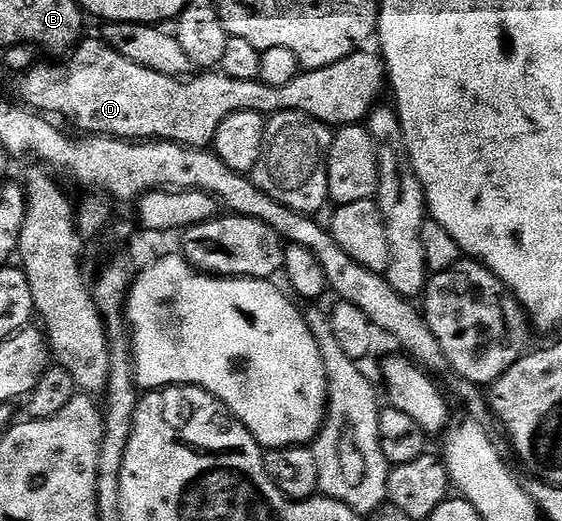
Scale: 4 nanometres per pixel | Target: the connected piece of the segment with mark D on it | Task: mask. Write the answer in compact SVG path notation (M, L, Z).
M98 37L83 38L73 48L70 57L66 67L35 65L25 72L21 76L21 102L39 113L55 111L66 119L74 119L82 133L113 135L116 139L131 141L165 141L203 149L213 144L216 129L220 129L220 121L237 111L254 111L263 117L279 115L282 111L303 111L334 129L343 125L361 124L379 106L381 99L378 98L381 97L382 90L385 92L388 87L386 63L381 54L374 52L373 55L370 49L357 51L355 55L344 57L344 61L333 63L324 69L303 70L292 81L288 81L288 85L279 87L264 85L261 79L236 81L236 77L228 77L218 69L206 69L185 78L166 76L130 61Z

